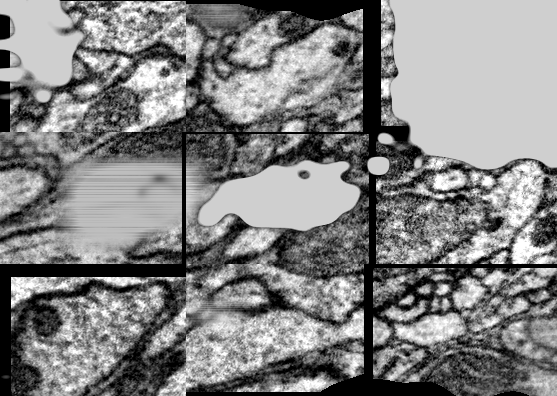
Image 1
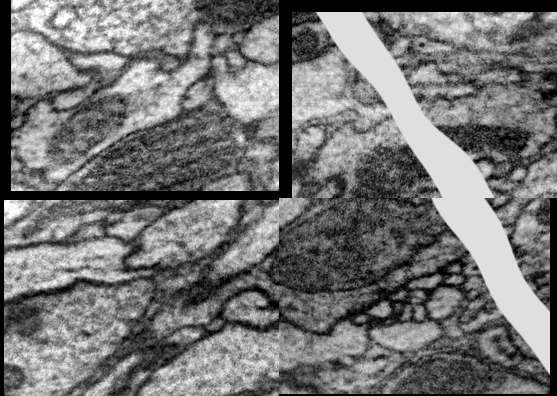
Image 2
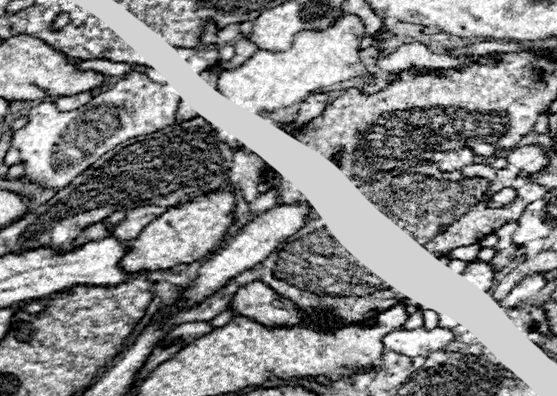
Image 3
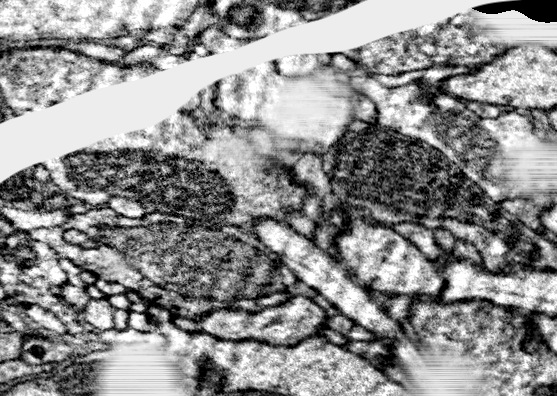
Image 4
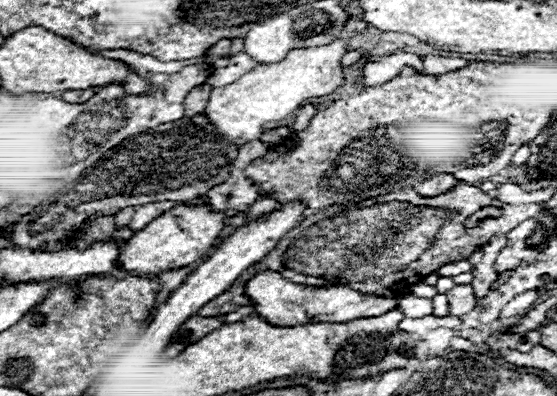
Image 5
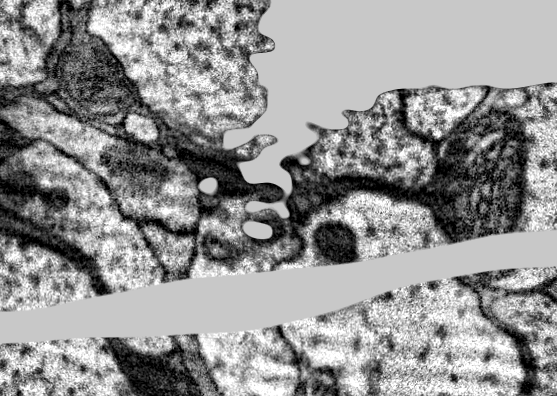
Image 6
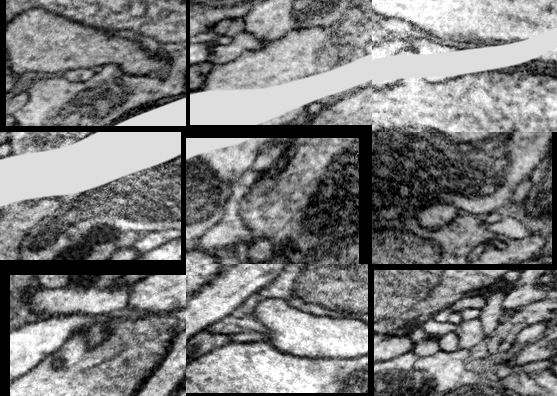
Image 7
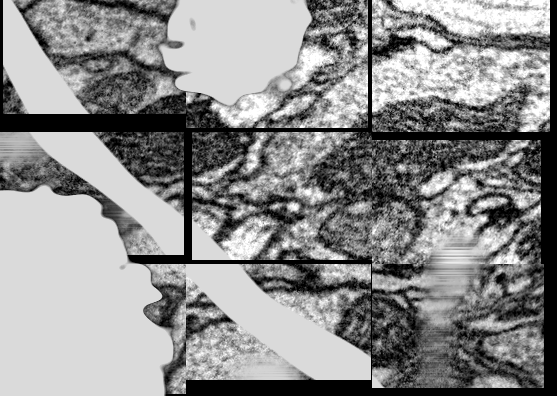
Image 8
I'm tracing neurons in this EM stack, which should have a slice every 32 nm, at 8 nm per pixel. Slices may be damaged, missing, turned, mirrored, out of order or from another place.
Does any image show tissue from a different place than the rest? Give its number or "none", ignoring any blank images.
6

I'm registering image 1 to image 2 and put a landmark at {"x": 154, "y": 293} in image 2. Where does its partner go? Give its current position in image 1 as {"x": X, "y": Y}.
{"x": 168, "y": 298}

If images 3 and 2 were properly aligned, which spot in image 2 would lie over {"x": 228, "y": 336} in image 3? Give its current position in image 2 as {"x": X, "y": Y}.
{"x": 226, "y": 341}

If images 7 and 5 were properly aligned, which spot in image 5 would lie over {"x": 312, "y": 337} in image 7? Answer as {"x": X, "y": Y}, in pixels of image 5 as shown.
{"x": 306, "y": 305}

